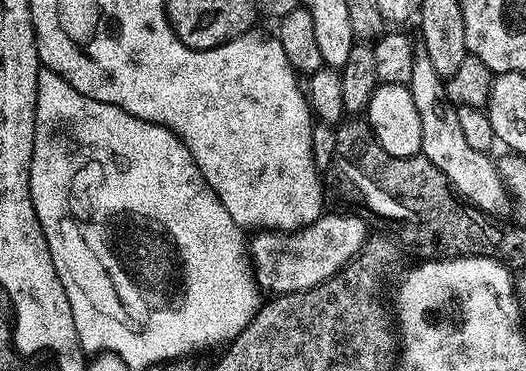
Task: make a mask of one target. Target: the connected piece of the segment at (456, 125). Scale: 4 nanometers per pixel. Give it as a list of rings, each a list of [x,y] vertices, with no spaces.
[[[416,48],[414,52],[413,79],[409,88],[413,103],[417,103],[417,115],[421,115],[422,156],[427,157],[433,167],[437,167],[447,176],[451,188],[462,200],[488,215],[495,215],[494,213],[499,213],[502,209],[504,212],[508,208],[509,198],[503,180],[499,177],[496,162],[490,161],[492,158],[488,154],[473,151],[473,147],[469,147],[461,131],[461,123],[457,119],[457,107],[447,100],[444,77],[437,75],[429,55],[423,48]]]

